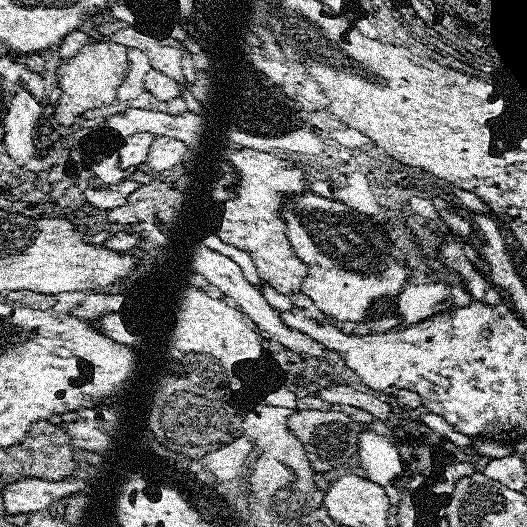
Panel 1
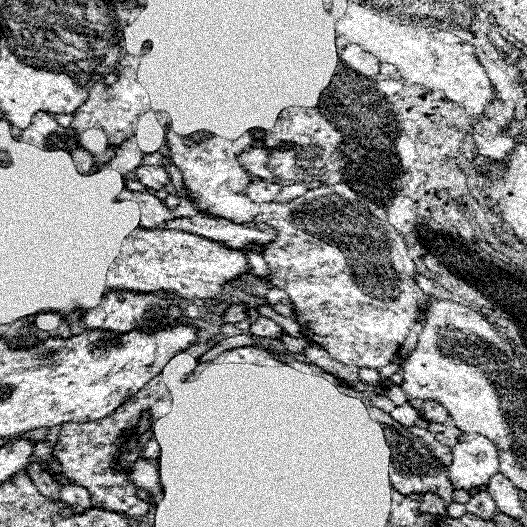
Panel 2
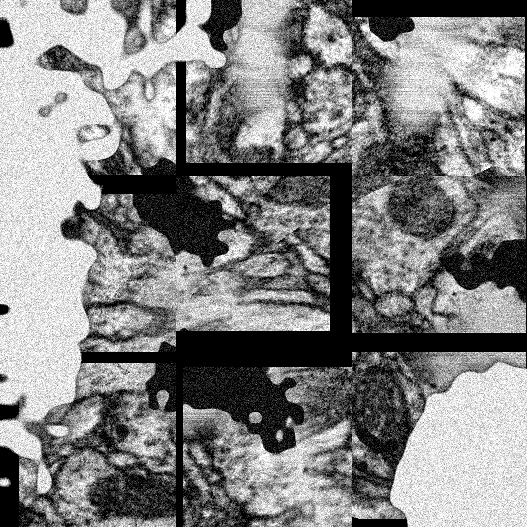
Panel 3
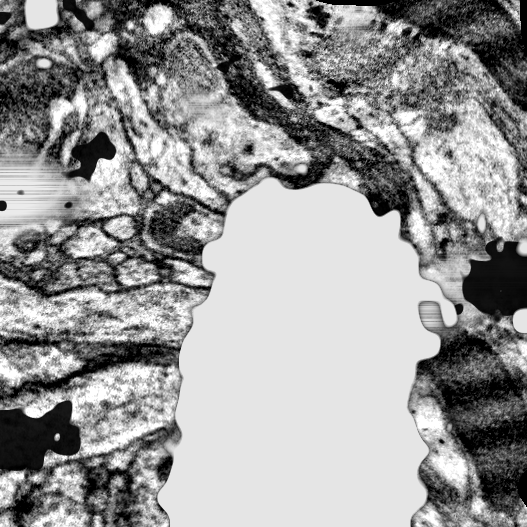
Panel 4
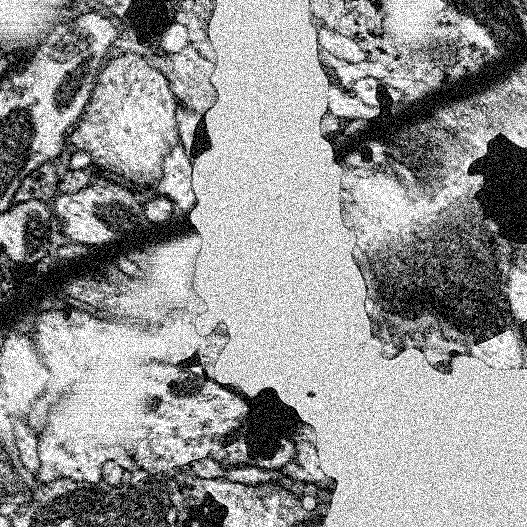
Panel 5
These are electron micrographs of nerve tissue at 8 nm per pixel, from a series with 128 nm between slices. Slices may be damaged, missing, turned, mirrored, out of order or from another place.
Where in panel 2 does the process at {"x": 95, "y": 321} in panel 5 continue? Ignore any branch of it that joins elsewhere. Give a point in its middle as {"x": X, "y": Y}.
{"x": 55, "y": 384}

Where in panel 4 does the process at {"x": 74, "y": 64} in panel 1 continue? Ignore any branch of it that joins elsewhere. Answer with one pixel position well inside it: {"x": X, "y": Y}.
{"x": 104, "y": 173}

